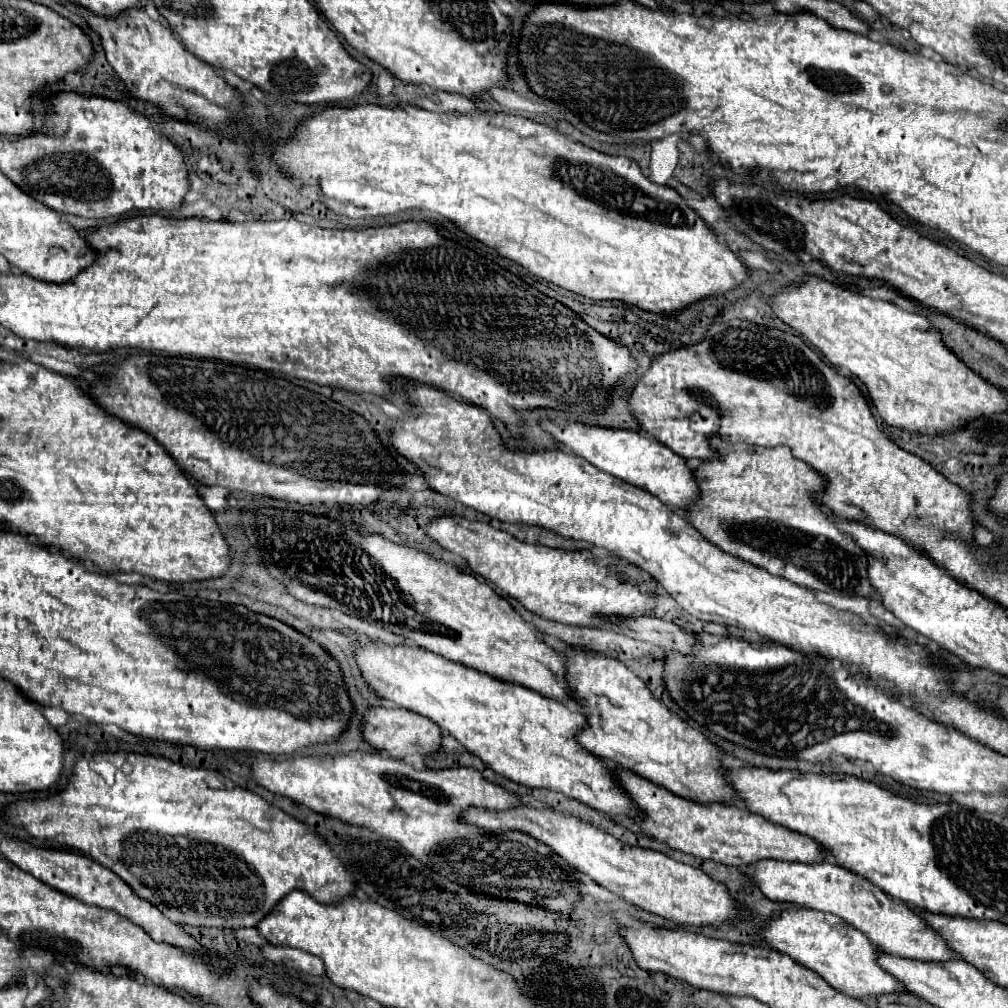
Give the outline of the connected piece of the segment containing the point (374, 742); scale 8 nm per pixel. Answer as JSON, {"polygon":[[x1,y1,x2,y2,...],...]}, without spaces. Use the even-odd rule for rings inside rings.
{"polygon":[[377,706,371,708,369,714,365,716,365,728,363,728,363,738,379,752,387,754,391,758,405,758,411,754,435,754,443,748,443,732,437,724,427,720,425,716,419,716,417,712,407,712,405,708,385,708]]}

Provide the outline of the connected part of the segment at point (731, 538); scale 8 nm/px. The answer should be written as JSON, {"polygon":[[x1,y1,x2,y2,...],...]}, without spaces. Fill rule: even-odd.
{"polygon":[[711,438,711,444,721,452,721,458,707,460,695,470,701,498,687,510,691,526,723,552,805,588,879,600,867,576,867,556,855,540,839,532,835,516,825,512,813,498,827,488,827,478,797,460,787,446,761,448,727,444,715,438]]}

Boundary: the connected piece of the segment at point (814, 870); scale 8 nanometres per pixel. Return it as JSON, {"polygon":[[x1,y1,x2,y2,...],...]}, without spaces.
{"polygon":[[763,860,753,864,753,880,759,884,761,892,769,900,791,902,797,906,831,912,843,918,847,924,863,932,881,952,911,958,911,960,927,960,927,962,947,962,955,960,955,952,923,924,923,916,919,916,909,904,901,900,893,900,885,896,883,890,871,884,863,876,851,874,847,868,833,862,819,864,803,864,803,862,781,862,781,860]]}

